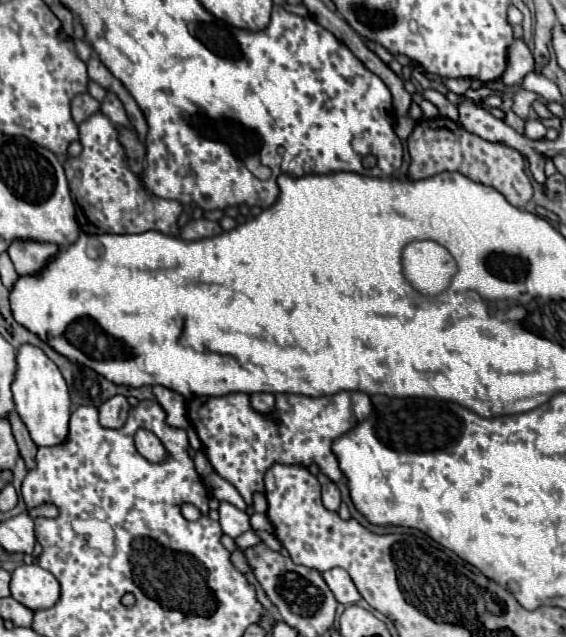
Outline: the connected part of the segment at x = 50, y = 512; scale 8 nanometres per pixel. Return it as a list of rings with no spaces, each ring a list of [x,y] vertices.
[[[42,504],[41,506],[29,510],[29,515],[32,519],[35,519],[39,516],[54,518],[58,513],[59,511],[57,510],[57,507],[53,504]]]

